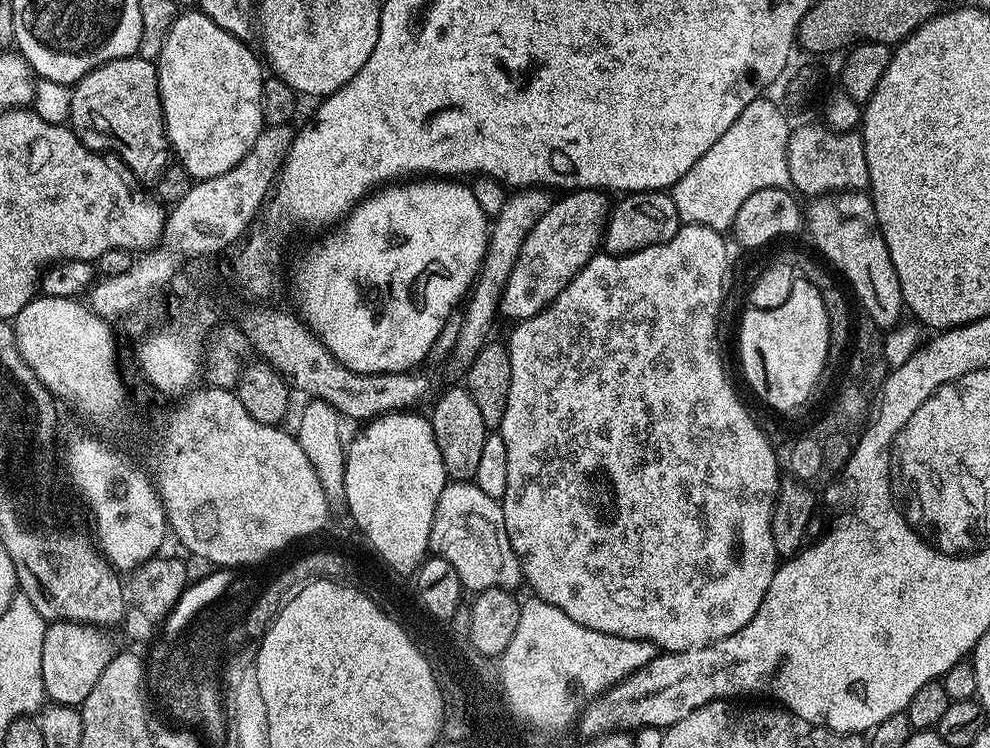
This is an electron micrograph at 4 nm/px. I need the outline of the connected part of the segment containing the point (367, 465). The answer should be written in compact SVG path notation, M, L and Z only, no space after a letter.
M412 410L389 412L387 416L367 421L361 427L364 429L350 440L344 453L346 510L354 514L354 522L359 522L362 531L368 532L370 544L376 547L378 554L383 554L401 570L416 564L420 555L429 551L428 532L434 522L434 510L438 506L438 498L446 491L442 454L439 453L432 424L427 415L416 414Z

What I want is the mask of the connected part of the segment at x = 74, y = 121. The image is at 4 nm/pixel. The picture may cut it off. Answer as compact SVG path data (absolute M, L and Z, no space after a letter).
M137 54L90 70L90 74L76 81L72 88L70 127L94 152L107 153L109 144L141 185L155 185L170 163L157 65Z

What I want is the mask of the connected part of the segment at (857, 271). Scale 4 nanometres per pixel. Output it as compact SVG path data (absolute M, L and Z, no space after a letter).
M864 190L836 192L815 197L809 204L812 205L806 208L806 224L811 234L819 240L820 247L828 252L828 256L848 272L878 326L883 330L894 327L900 320L900 312L905 311L904 299L894 262L890 262L890 254L878 226L871 195Z

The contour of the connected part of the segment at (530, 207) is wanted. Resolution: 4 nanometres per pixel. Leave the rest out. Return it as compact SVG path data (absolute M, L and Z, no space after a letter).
M525 188L511 193L502 208L490 224L488 234L488 248L484 251L484 262L480 267L478 279L467 297L466 305L463 307L464 321L460 337L456 343L459 355L465 356L465 361L471 362L476 357L480 349L489 343L488 331L492 328L492 322L498 316L498 301L504 289L504 283L510 276L510 270L514 262L518 260L518 254L522 250L522 242L530 230L534 230L534 222L546 214L550 196L547 191L538 188Z

